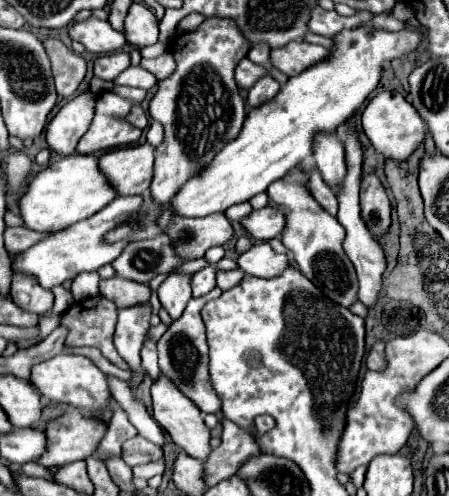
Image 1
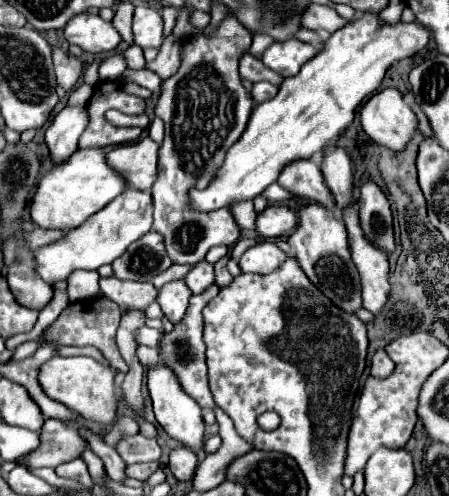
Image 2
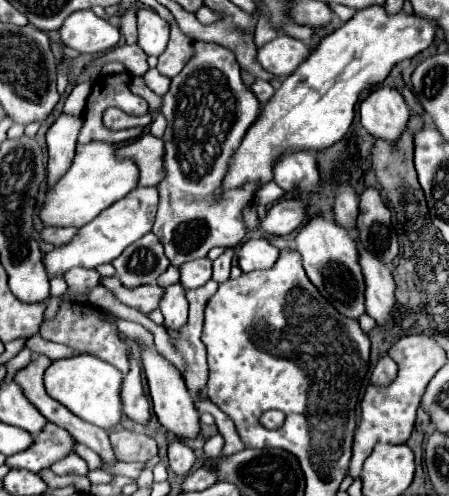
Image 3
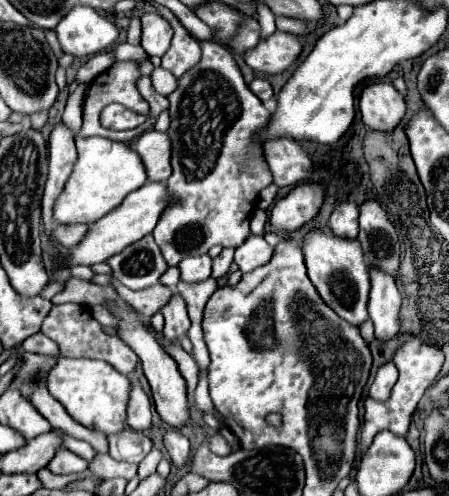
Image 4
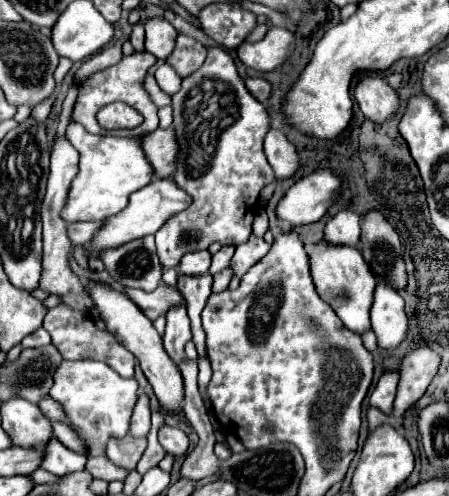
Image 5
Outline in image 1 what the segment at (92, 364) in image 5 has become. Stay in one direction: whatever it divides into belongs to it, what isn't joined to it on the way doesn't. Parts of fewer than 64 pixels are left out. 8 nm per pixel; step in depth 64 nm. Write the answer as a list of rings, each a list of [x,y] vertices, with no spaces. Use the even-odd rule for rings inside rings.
[[[60,352],[54,358],[36,364],[32,368],[30,382],[50,402],[66,402],[76,408],[86,408],[88,412],[94,412],[94,414],[104,412],[108,406],[110,392],[108,392],[106,374],[102,370],[98,370],[98,366],[92,360],[88,360],[86,356]]]

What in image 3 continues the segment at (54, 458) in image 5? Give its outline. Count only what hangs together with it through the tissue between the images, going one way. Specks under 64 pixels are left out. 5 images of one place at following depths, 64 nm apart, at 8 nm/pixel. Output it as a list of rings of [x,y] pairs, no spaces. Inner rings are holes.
[[[70,454],[64,460],[56,462],[52,466],[52,472],[58,474],[58,476],[62,476],[62,474],[80,474],[80,476],[86,476],[88,474],[88,466],[84,464],[84,460],[78,454]]]

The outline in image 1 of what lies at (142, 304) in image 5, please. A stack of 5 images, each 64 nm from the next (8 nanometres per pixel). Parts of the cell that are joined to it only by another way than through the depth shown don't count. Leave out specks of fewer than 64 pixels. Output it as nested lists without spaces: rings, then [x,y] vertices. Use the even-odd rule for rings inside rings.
[[[114,276],[108,280],[100,280],[100,294],[104,294],[108,300],[112,300],[118,308],[126,308],[126,306],[148,300],[150,288],[146,284]]]

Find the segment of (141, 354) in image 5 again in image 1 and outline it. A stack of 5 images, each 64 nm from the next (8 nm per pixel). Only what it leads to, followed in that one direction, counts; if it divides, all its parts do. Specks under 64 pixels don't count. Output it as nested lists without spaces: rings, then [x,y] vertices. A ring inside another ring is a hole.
[[[160,376],[160,380],[154,382],[152,386],[152,402],[154,402],[154,420],[172,436],[174,444],[188,456],[200,462],[206,462],[212,452],[210,428],[204,424],[202,412],[196,408],[196,404],[192,404],[192,400],[180,394],[178,388],[170,380],[164,380],[164,376]]]

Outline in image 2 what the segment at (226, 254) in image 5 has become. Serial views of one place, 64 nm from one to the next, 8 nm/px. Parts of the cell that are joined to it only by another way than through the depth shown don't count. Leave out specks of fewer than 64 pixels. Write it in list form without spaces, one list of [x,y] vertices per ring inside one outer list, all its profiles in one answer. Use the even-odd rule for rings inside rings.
[[[218,260],[218,262],[214,264],[214,268],[216,268],[216,286],[226,288],[226,286],[232,282],[232,274],[230,274],[228,268],[226,268],[226,260]]]

